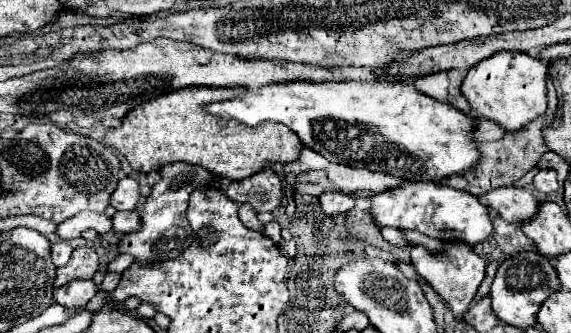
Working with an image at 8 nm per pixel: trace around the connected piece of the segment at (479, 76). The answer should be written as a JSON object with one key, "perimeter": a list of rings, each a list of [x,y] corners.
{"perimeter":[[[501,51],[469,69],[461,85],[461,95],[477,117],[501,125],[507,133],[515,133],[547,111],[547,69],[549,61],[545,59],[533,59],[521,51]]]}

